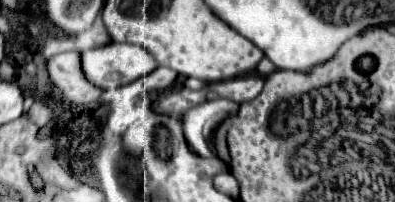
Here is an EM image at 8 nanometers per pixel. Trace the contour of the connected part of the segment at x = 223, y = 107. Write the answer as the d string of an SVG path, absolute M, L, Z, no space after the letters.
M215 99L205 101L197 107L191 107L183 115L183 133L187 143L193 147L193 151L201 157L213 157L215 151L211 149L213 143L213 131L221 123L221 119L237 113L237 103L227 99Z

